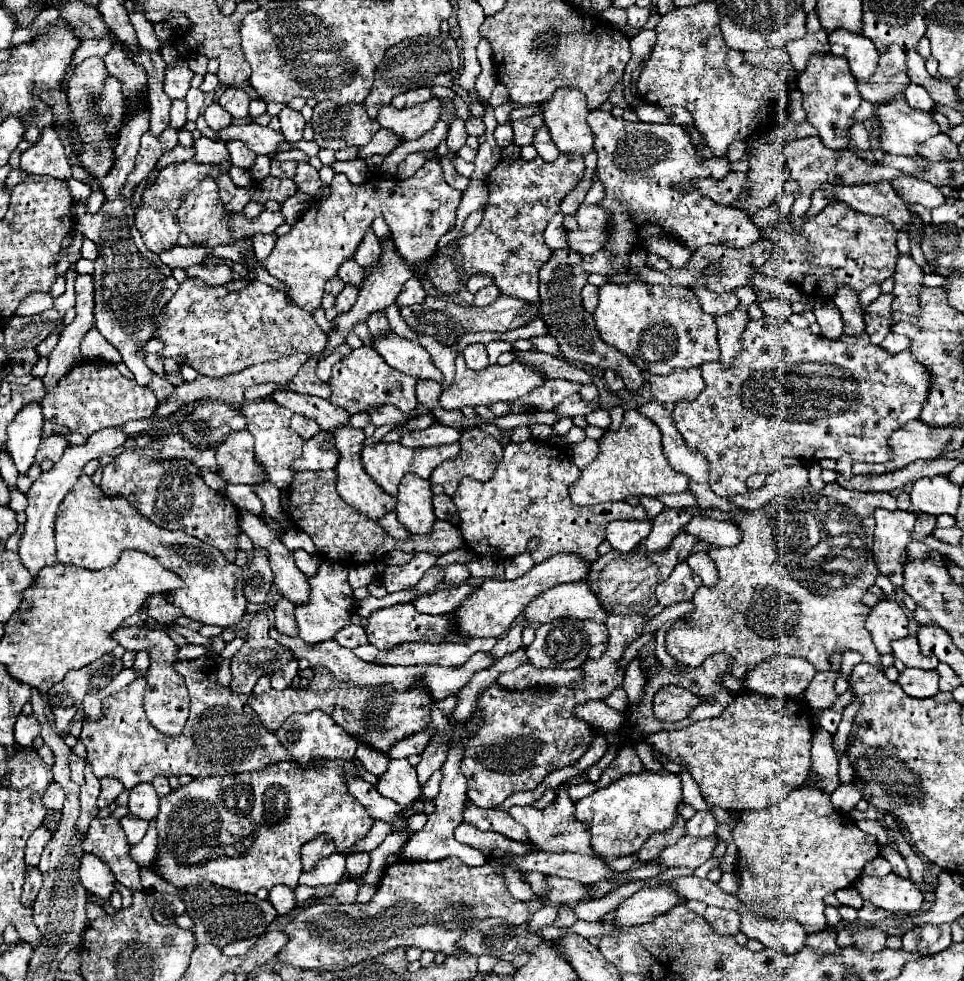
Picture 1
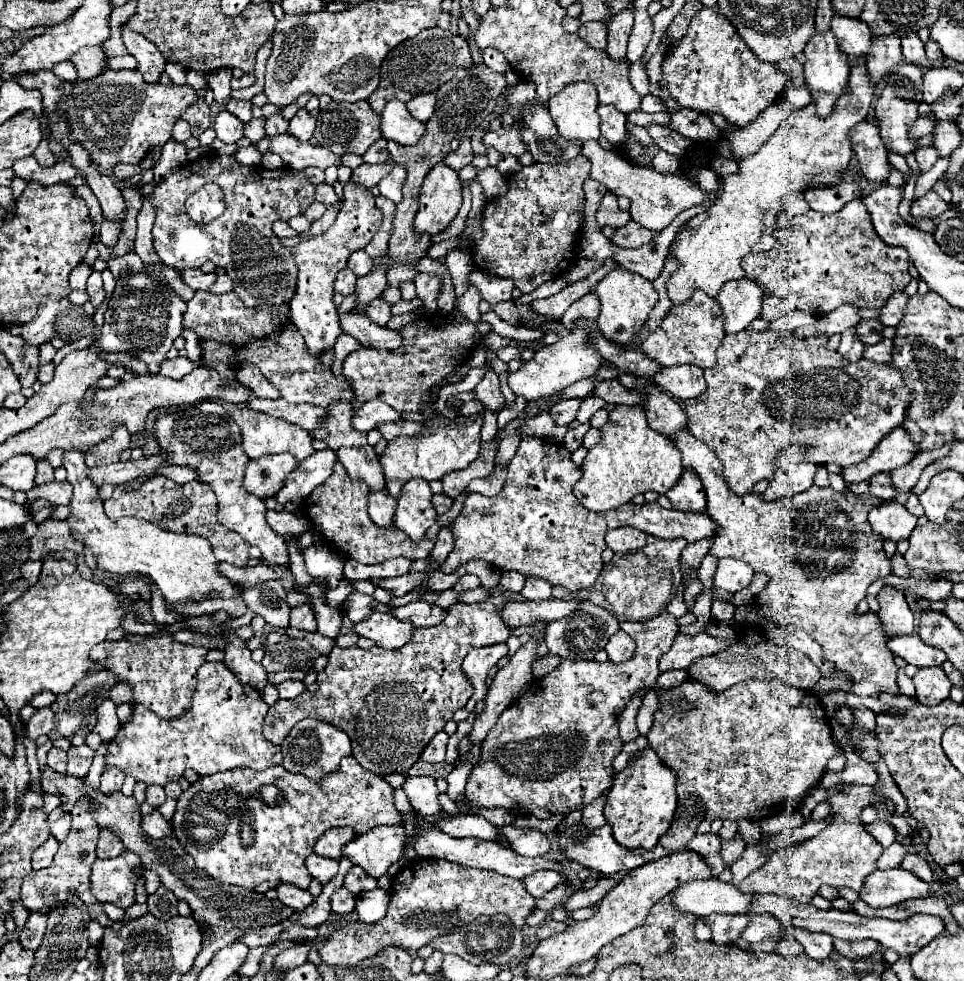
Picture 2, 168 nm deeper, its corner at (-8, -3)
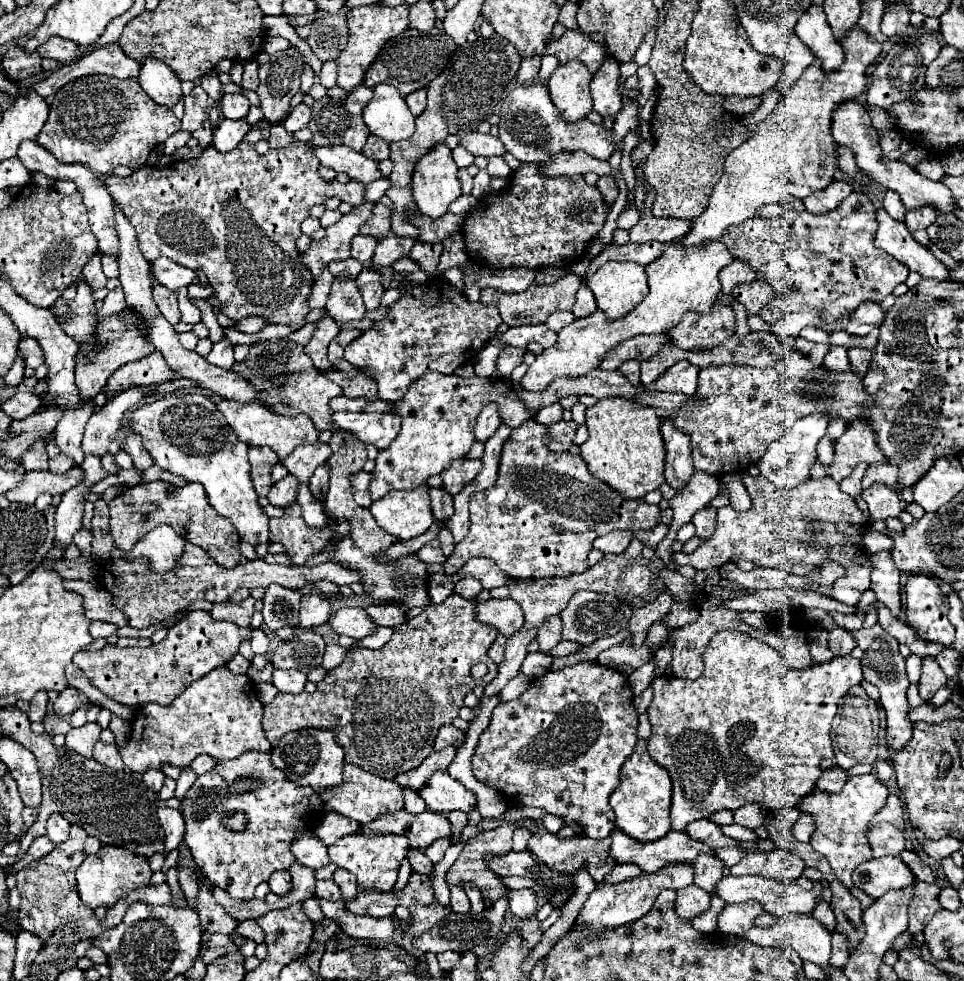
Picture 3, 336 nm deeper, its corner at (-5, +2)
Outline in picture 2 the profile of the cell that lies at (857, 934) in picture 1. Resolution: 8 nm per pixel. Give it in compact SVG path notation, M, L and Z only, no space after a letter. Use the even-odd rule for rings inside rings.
M834 939L834 949L848 957L848 959L860 959L868 957L876 951L878 943L876 941L844 941L844 939Z

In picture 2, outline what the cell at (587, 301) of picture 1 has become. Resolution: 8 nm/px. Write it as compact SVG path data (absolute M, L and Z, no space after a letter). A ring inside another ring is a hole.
M588 293L586 297L580 297L578 301L574 301L566 313L562 315L562 325L566 329L572 329L574 325L574 319L590 319L590 321L596 321L598 319L598 313L600 313L600 301L594 293Z

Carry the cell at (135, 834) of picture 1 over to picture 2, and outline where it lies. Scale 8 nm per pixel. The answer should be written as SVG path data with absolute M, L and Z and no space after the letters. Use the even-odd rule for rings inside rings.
M156 809L152 811L150 815L144 817L144 831L154 837L154 839L160 839L160 837L170 837L172 835L172 825L170 821L166 821L162 817L162 813Z

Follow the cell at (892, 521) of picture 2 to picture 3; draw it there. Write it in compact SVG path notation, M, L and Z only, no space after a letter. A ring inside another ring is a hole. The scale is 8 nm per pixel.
M875 484L867 490L863 490L863 500L869 506L871 520L887 520L887 518L899 518L903 512L899 494L887 486Z

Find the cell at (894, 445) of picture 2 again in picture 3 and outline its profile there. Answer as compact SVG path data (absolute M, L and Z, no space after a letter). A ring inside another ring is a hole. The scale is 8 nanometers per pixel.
M855 420L847 426L847 432L835 442L835 460L831 466L831 478L841 482L849 478L859 462L887 462L887 456L877 446L877 436L867 422Z

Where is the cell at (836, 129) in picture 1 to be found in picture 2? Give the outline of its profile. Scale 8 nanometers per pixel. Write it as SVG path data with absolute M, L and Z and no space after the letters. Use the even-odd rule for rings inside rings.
M814 31L810 41L806 43L804 55L806 55L804 77L806 77L806 83L810 85L812 101L818 107L818 115L826 117L828 113L832 113L832 105L836 103L836 97L840 97L840 93L846 91L846 83L848 83L848 75L850 75L848 57L836 45L836 37L832 31L824 31L824 33Z

